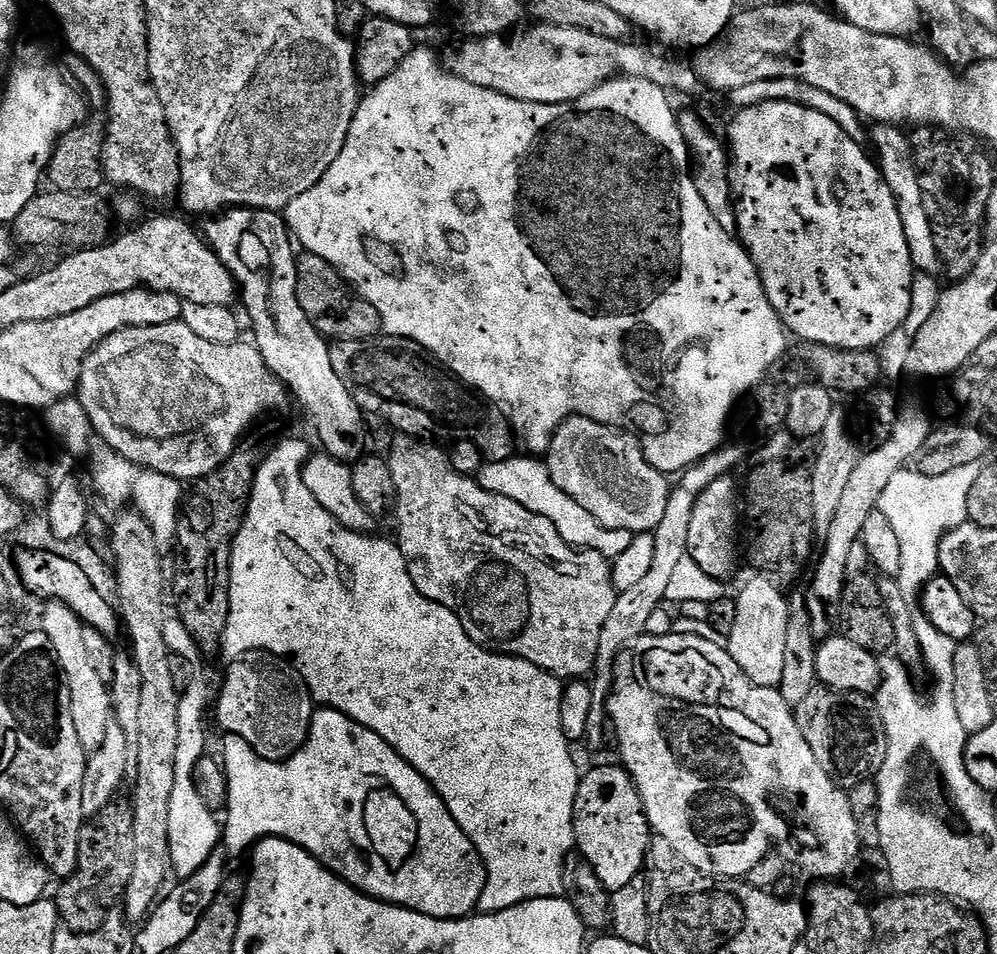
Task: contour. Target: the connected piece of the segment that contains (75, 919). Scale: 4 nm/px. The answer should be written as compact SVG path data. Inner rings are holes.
M120 803L108 804L106 810L85 823L80 832L78 866L54 895L59 919L72 932L97 932L113 915L112 907L123 901L126 886L130 886L130 874L134 874L134 814L131 803Z

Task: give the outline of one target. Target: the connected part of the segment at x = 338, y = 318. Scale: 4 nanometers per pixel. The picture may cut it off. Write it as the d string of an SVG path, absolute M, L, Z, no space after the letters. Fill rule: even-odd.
M304 252L296 261L298 274L298 302L306 310L306 318L320 335L329 341L370 340L382 332L380 315L370 302L366 302L349 289L348 283L337 272L313 252Z

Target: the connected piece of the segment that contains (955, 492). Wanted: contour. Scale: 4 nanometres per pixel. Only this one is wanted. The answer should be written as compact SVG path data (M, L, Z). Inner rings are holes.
M980 464L963 466L938 477L924 477L917 470L905 470L894 474L890 486L886 486L882 492L878 511L886 514L902 546L902 566L898 579L904 592L923 593L924 587L941 571L942 545L948 533L969 523L968 499L980 469Z

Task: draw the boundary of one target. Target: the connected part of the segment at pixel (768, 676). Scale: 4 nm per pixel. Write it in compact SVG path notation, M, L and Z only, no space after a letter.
M767 575L757 577L741 590L740 596L735 597L738 618L732 635L727 637L726 647L752 684L757 684L759 688L779 688L782 670L786 667L786 626L790 603L768 581L771 579Z

